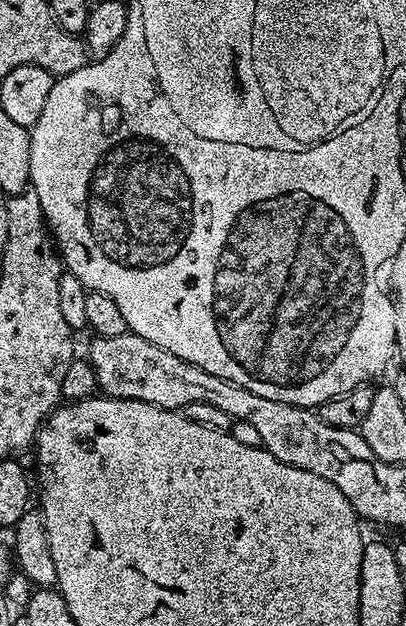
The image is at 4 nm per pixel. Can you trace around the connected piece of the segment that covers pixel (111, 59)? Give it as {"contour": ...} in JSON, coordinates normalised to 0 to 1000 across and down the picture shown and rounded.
{"contour":[[[320,46],[310,48],[305,59],[296,59],[296,65],[286,65],[286,78],[276,78],[266,91],[214,97],[204,107],[187,110],[187,117],[135,125],[108,181],[99,181],[99,193],[89,193],[74,209],[74,236],[74,299],[89,315],[99,315],[123,374],[135,383],[163,382],[163,375],[192,375],[192,369],[212,363],[212,375],[232,382],[232,395],[251,401],[251,414],[271,414],[271,420],[281,420],[281,427],[300,427],[300,433],[379,433],[379,427],[429,420],[448,401],[458,401],[458,407],[586,407],[586,395],[596,395],[596,382],[586,382],[586,356],[596,356],[596,343],[685,343],[685,337],[695,337],[704,324],[724,324],[724,318],[764,318],[764,324],[783,324],[783,331],[803,331],[803,337],[823,337],[823,343],[833,343],[833,220],[818,217],[776,235],[746,241],[692,241],[685,248],[675,248],[675,241],[547,235],[547,228],[498,228],[478,222],[468,209],[448,209],[448,203],[438,203],[424,168],[414,168],[389,141],[384,110],[374,110],[374,91],[365,91],[352,75],[350,58]]]}

